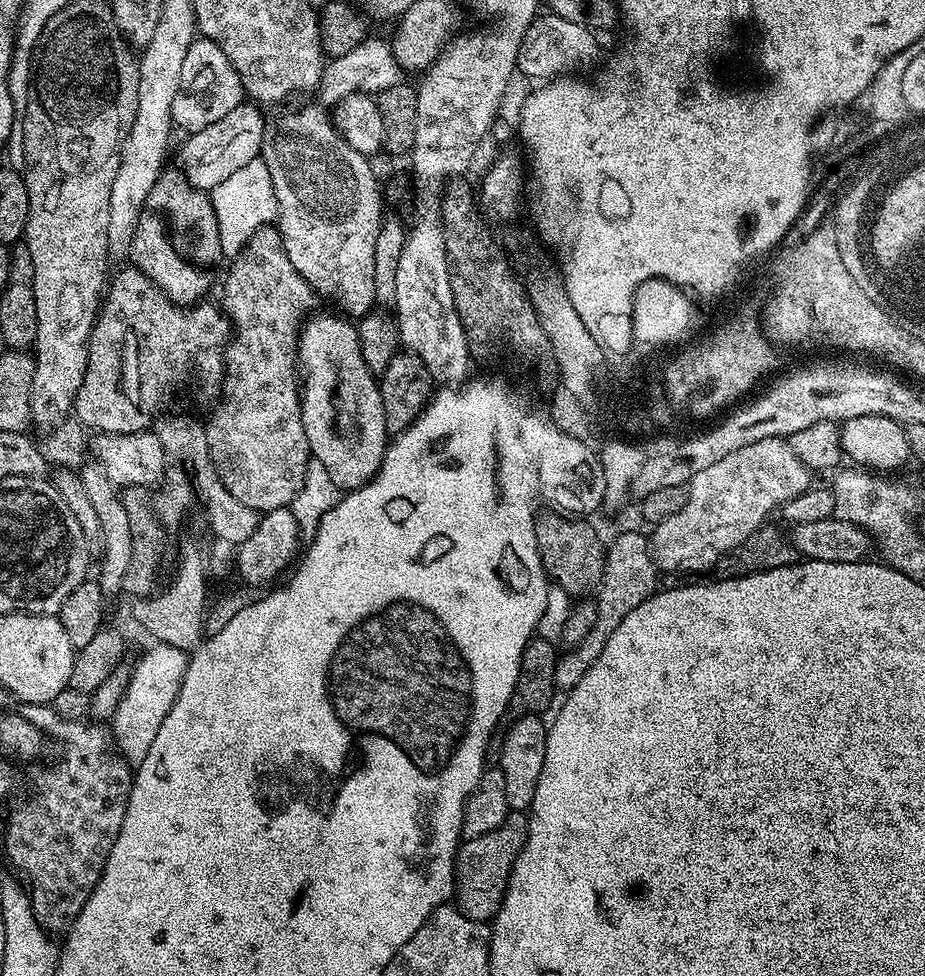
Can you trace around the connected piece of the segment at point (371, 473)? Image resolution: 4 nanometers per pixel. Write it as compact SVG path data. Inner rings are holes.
M340 314L316 315L309 315L303 321L298 349L298 372L302 377L300 417L306 430L308 450L311 459L322 462L336 488L361 488L363 484L370 483L376 477L384 451L390 443L390 434L386 430L386 414L382 410L380 386L377 377L373 376L366 366L366 358L362 358L357 325Z

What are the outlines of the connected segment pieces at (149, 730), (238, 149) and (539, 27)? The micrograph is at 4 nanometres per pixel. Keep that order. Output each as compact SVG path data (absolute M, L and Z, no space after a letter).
M157 642L152 646L136 665L131 665L128 685L110 717L110 735L115 747L133 766L146 758L166 714L170 714L170 706L174 706L174 698L178 698L178 690L182 690L182 678L186 678L188 669L187 651Z
M245 102L239 104L234 110L230 110L230 114L226 114L226 118L218 118L218 122L210 122L210 126L206 126L206 130L191 133L187 137L188 141L180 148L181 169L179 168L179 171L182 173L183 179L194 188L211 190L217 188L222 182L226 182L226 178L230 178L230 174L234 174L234 170L242 170L242 166L246 166L246 162L257 159L261 155L266 139L264 116L259 111L263 112L255 103Z
M551 14L537 15L520 43L516 72L529 76L530 79L536 80L535 82L547 82L579 73L576 71L586 67L600 52L595 38L597 39L593 29L578 22L569 22L567 18L558 18Z

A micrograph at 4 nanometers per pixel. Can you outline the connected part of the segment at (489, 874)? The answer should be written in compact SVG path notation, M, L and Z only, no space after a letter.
M512 810L508 813L505 824L498 830L490 830L490 834L482 834L482 838L464 840L456 850L456 886L454 889L454 904L466 918L491 922L496 919L498 910L504 901L508 889L508 879L512 877L512 867L516 856L524 848L528 837L528 818L523 811Z

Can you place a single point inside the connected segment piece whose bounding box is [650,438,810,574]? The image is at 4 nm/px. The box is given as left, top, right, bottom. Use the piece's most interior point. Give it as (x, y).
(728, 501)

